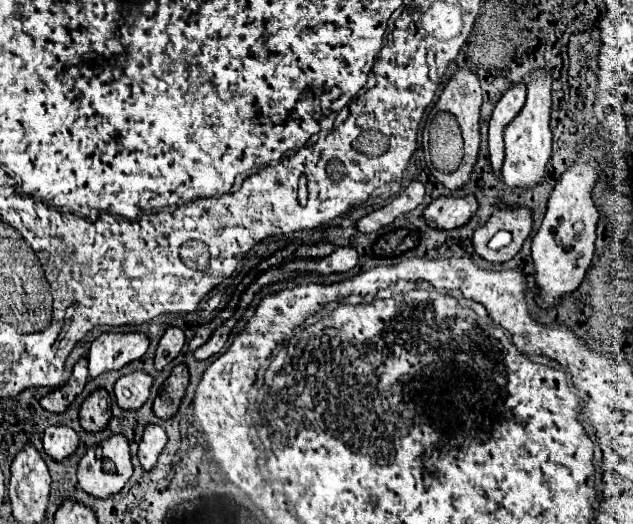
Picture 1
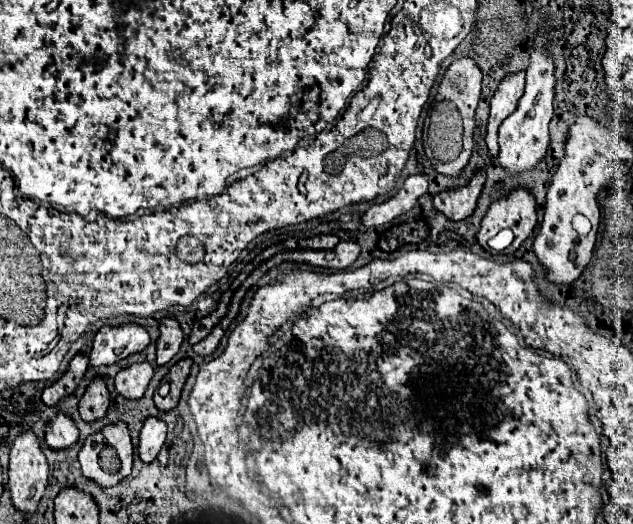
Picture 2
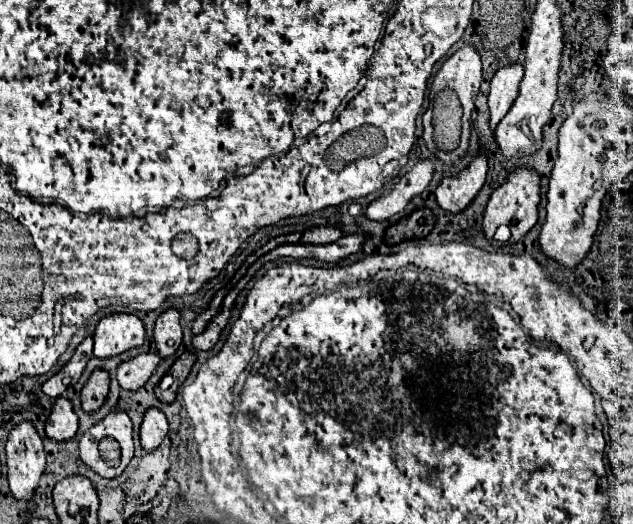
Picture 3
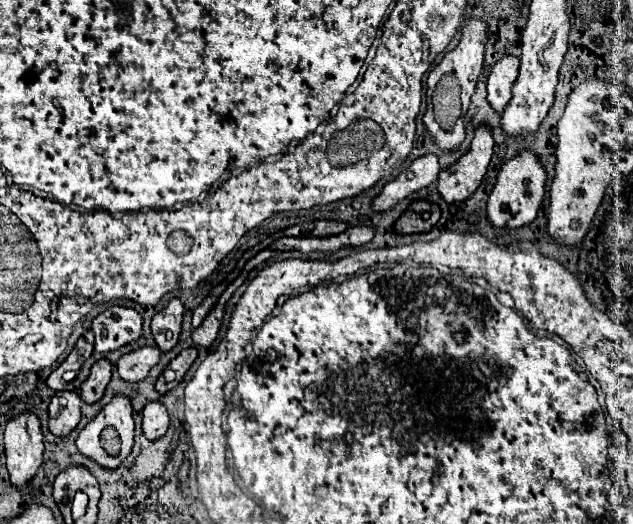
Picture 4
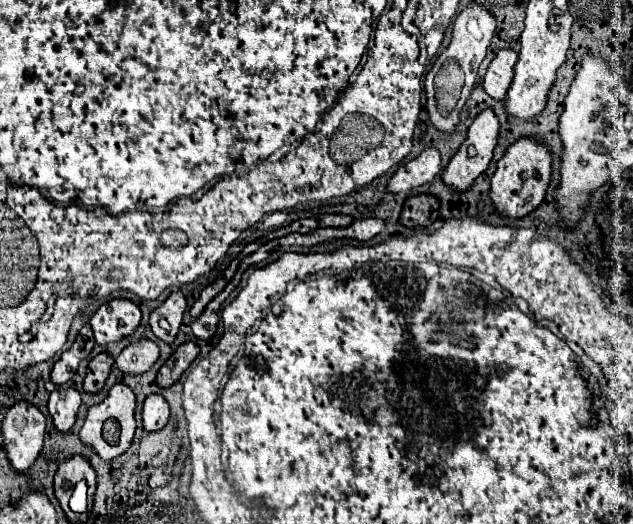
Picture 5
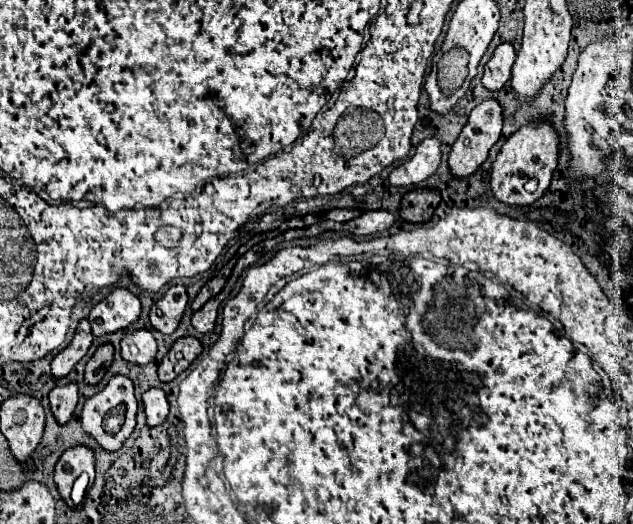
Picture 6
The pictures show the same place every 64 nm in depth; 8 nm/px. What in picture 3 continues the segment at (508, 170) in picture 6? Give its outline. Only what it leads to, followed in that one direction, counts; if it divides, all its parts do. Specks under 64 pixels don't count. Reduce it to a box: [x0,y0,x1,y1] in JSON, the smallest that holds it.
[482,168,540,246]

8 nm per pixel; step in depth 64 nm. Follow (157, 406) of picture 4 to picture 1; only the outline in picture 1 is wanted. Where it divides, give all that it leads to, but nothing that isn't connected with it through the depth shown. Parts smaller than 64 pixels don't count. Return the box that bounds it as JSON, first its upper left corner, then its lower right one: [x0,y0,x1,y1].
[138,424,166,470]

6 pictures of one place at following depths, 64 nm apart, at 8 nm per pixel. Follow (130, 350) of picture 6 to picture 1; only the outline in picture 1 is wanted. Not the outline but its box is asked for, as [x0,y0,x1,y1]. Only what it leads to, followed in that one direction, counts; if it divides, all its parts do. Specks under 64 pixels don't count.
[114,372,152,410]

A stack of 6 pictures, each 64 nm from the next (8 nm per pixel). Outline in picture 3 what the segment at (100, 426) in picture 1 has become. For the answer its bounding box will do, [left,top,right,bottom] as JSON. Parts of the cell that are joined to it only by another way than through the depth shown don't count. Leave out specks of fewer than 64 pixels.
[80,370,110,412]

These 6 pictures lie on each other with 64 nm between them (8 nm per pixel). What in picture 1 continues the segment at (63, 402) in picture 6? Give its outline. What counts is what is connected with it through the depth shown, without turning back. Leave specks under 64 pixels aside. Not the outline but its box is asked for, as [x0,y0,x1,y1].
[42,426,78,462]

